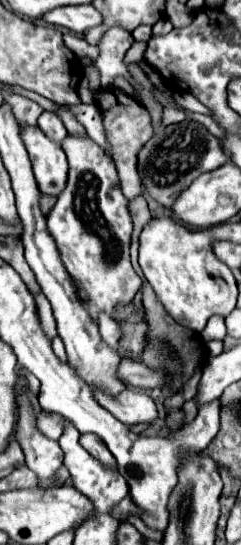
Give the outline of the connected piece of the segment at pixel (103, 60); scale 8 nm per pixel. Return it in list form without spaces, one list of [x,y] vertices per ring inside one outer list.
[[[110,28],[110,32],[106,32],[106,36],[102,36],[102,40],[98,42],[100,56],[94,62],[102,74],[102,80],[100,80],[102,86],[112,84],[114,76],[118,76],[118,74],[122,74],[130,80],[130,74],[124,64],[124,54],[132,46],[132,42],[134,42],[132,36],[124,28]]]

